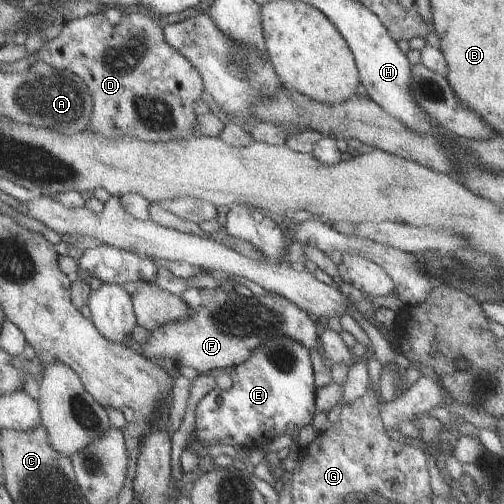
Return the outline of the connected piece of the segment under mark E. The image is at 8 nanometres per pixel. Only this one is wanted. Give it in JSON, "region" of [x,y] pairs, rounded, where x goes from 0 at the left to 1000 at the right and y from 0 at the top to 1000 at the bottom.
{"region":[[[540,667],[530,671],[518,687],[510,687],[486,718],[460,726],[454,734],[458,770],[433,774],[423,770],[387,804],[385,861],[407,887],[442,881],[474,885],[486,891],[520,891],[536,873],[558,861],[571,861],[583,871],[585,861],[609,841],[617,839],[623,813],[627,770],[621,762],[621,720],[613,712],[613,696],[593,679],[569,667]]]}

